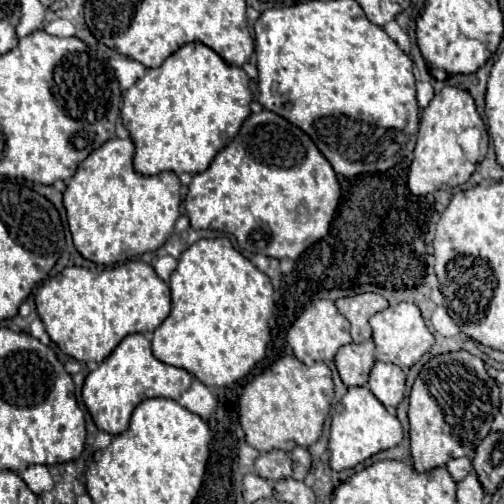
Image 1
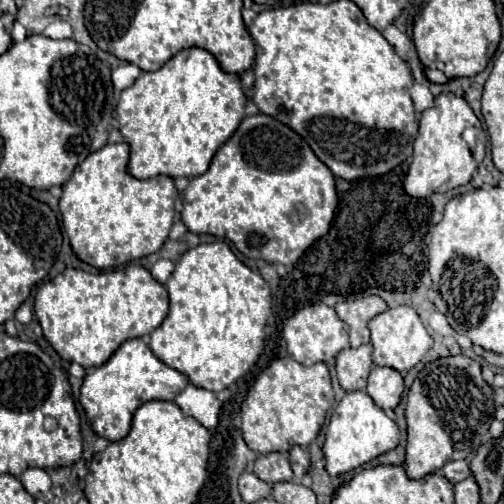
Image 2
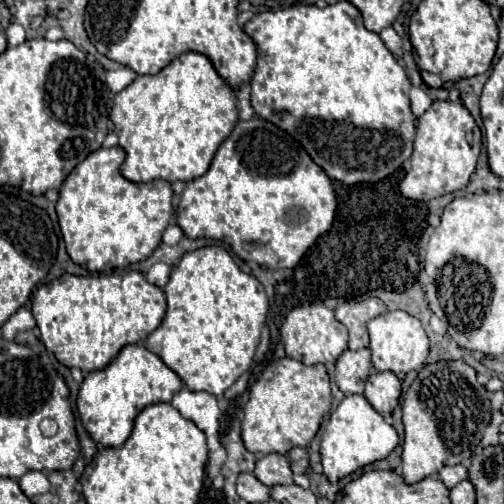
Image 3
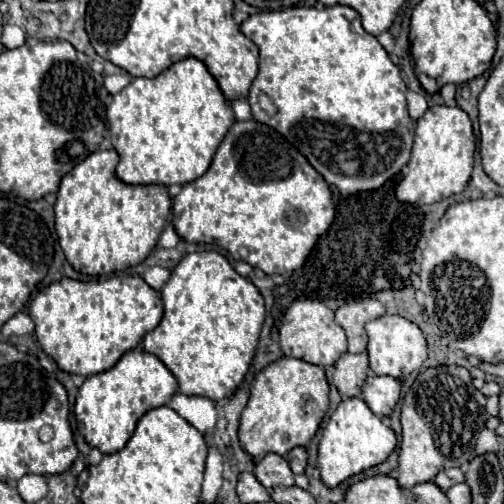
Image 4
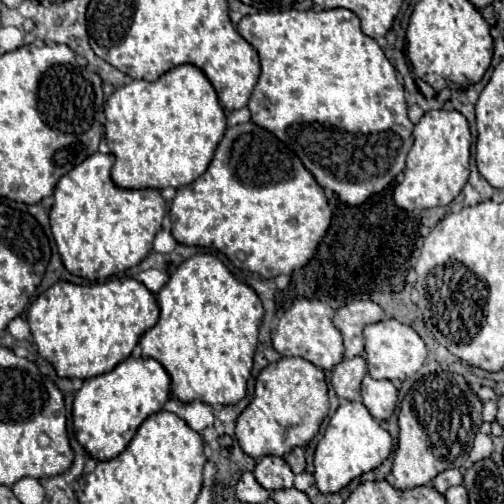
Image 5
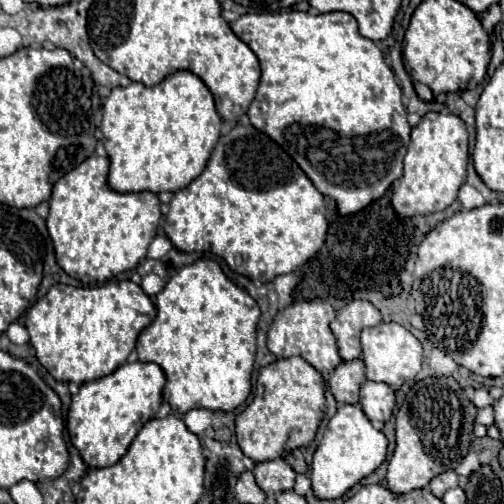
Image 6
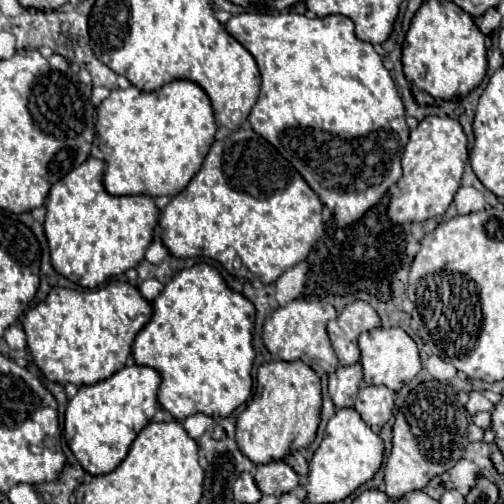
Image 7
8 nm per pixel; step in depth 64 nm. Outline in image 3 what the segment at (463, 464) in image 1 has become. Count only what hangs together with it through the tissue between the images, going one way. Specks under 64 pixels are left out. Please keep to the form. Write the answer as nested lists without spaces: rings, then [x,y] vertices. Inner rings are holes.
[[[462,464],[444,466],[444,468],[438,472],[438,478],[440,478],[448,488],[454,488],[458,482],[462,482],[462,480],[468,478],[468,470],[466,470]]]

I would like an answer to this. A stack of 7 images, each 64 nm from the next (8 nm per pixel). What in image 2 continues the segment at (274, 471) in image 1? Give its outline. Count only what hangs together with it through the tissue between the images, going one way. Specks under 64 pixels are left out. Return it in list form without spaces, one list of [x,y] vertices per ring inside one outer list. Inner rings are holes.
[[[270,452],[270,454],[260,456],[254,464],[254,474],[268,484],[292,480],[292,468],[288,462],[288,454],[286,452]]]

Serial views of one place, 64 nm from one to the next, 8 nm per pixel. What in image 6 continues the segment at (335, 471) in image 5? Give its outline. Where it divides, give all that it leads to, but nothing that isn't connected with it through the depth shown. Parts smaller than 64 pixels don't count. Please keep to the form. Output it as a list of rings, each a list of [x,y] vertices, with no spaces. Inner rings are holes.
[[[340,404],[332,420],[328,422],[320,446],[314,452],[310,470],[314,494],[318,498],[340,498],[356,482],[372,474],[386,460],[386,452],[388,452],[386,436],[370,424],[364,410],[356,404]]]

